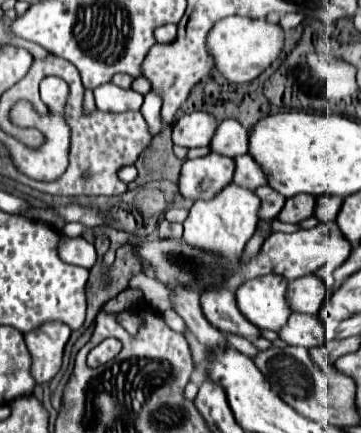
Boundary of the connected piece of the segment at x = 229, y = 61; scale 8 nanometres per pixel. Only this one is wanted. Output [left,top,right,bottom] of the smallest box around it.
[206,17,282,83]

